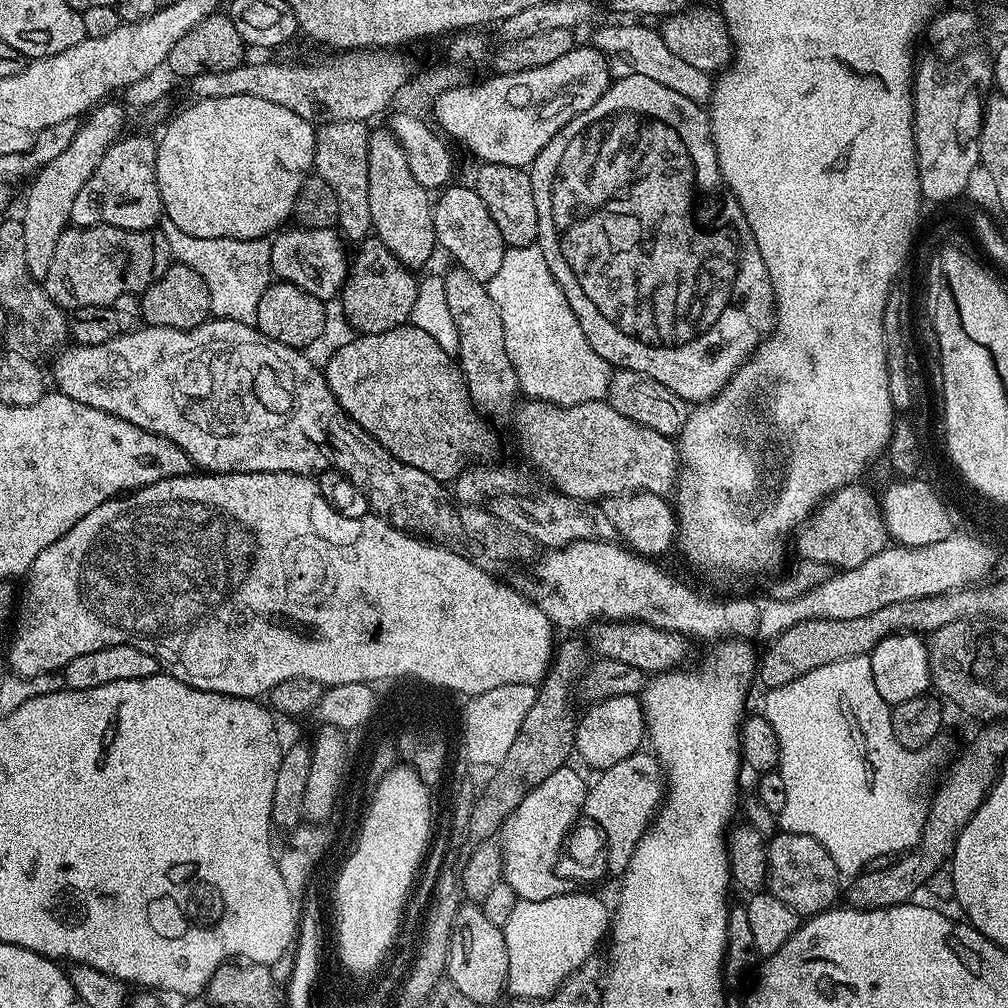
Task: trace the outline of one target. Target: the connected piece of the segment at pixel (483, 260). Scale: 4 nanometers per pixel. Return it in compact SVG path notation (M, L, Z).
M449 186L435 197L432 217L434 218L436 243L456 259L455 267L466 270L470 278L486 282L494 278L494 274L498 274L498 269L502 267L506 245L494 218L490 218L490 210L486 210L486 202L482 202L475 187L456 187Z

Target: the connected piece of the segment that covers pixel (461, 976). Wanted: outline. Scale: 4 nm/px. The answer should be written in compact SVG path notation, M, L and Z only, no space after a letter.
M464 902L454 912L452 922L452 945L448 951L447 979L470 1002L477 1006L492 1004L500 995L505 995L508 987L508 971L510 970L510 954L506 954L506 938L503 928L489 922L486 914L482 914L479 903Z

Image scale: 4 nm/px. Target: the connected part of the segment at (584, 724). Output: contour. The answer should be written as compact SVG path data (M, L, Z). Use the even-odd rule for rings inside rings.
M639 695L606 698L589 703L587 707L584 717L581 720L579 717L574 724L574 752L580 755L582 763L603 770L645 747L644 705Z

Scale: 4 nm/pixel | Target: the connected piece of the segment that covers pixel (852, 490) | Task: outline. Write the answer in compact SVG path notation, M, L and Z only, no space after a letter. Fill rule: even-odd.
M853 482L832 493L799 529L795 537L796 548L803 559L826 564L832 570L857 568L866 562L866 558L874 558L874 554L886 547L890 537L884 525L881 505L877 497L875 500L862 485Z

